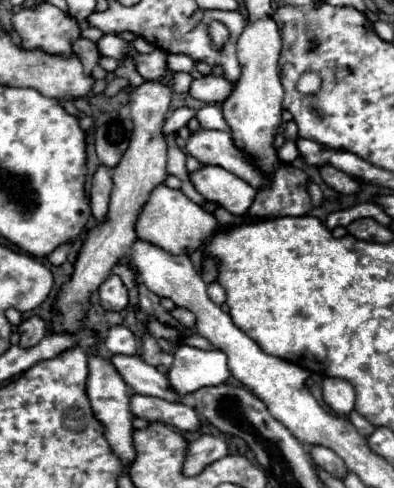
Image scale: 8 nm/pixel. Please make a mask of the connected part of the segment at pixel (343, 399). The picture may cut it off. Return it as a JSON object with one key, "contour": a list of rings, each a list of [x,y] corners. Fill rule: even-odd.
{"contour":[[[324,378],[322,382],[322,392],[324,392],[324,402],[340,416],[346,416],[354,410],[356,394],[350,382],[340,380],[340,378]]]}

